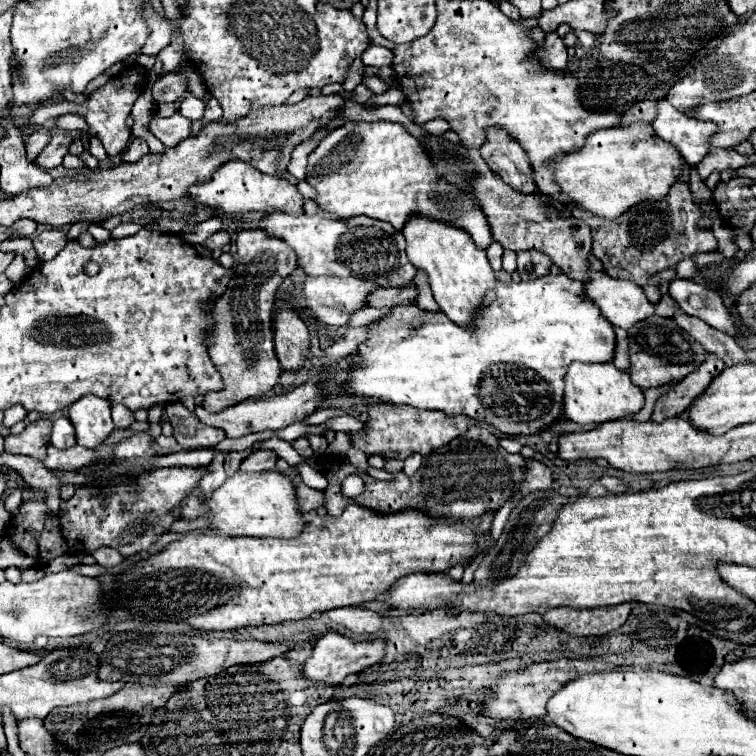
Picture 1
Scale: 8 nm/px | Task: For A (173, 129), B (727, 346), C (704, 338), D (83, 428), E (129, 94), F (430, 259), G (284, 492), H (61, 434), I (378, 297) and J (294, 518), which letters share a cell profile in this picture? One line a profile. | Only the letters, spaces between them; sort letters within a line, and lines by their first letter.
A
B C
D
E
F
G J
H
I

